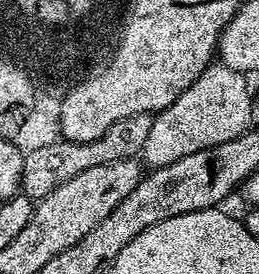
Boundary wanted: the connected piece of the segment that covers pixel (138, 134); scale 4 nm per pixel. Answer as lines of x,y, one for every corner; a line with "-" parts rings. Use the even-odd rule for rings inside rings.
152,113
124,117
123,120
112,124
105,135
89,143
58,140
47,144
46,147
26,153
21,190
28,198
40,200
47,197
55,188
59,188
59,184
71,180
71,176
87,172
87,168
95,168
99,164
111,164
115,160
136,159
147,140
147,135
151,133
153,120

